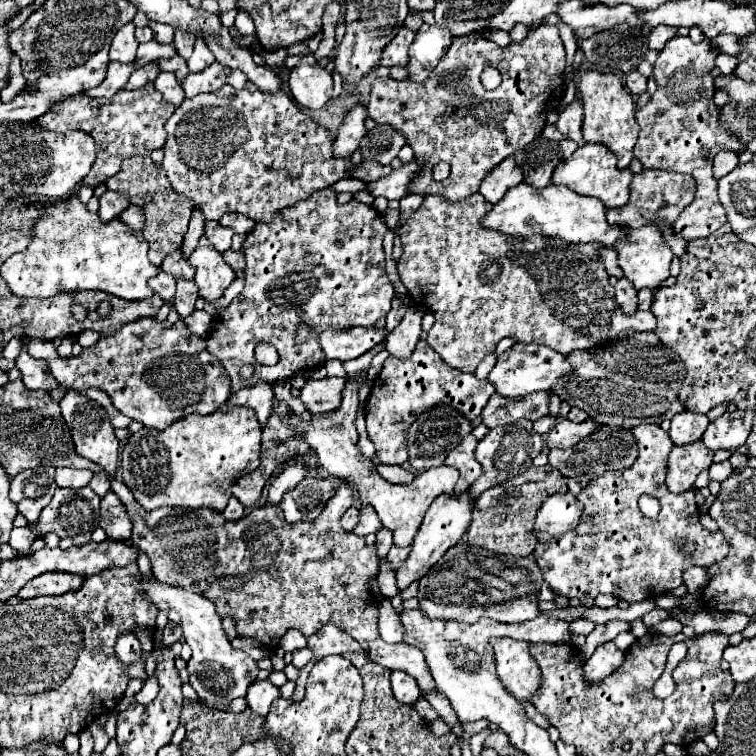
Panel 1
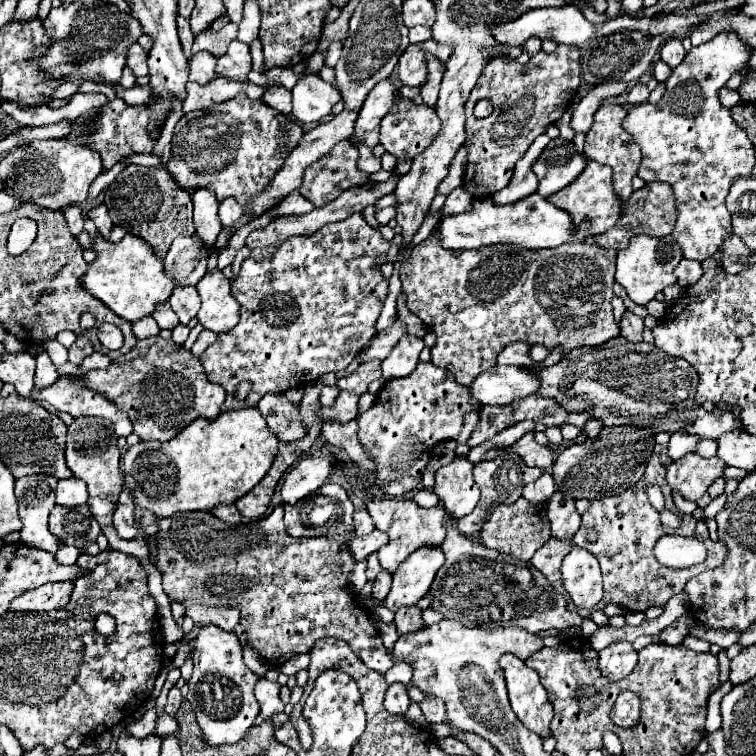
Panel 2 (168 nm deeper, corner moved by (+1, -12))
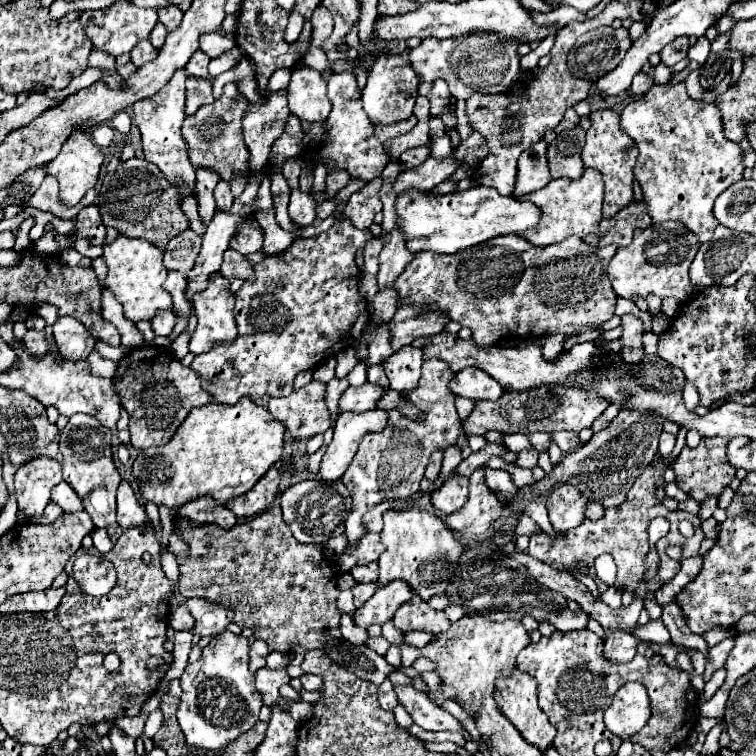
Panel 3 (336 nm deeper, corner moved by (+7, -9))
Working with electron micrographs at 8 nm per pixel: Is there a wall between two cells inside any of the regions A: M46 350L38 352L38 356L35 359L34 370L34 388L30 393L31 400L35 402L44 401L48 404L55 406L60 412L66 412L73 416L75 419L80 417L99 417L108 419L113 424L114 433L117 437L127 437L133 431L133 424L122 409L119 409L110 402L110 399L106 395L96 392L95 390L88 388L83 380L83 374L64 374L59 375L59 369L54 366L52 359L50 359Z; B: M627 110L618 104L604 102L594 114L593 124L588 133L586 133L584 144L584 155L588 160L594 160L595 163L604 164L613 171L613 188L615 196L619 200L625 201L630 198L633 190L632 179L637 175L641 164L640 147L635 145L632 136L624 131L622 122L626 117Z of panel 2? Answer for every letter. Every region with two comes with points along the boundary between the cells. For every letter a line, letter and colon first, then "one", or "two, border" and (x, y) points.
A: two, border (59, 375), (53, 382), (44, 387), (35, 387)
B: one

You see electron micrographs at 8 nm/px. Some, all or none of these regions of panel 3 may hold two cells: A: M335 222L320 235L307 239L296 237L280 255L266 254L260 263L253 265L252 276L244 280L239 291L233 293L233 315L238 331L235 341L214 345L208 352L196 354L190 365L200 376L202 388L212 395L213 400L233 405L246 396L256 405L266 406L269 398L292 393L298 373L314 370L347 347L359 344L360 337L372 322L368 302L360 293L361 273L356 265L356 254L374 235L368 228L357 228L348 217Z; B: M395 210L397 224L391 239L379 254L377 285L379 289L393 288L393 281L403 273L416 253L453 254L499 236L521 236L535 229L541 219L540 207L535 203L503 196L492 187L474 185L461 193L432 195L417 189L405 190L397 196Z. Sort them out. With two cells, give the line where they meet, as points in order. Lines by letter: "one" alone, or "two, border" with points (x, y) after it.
A: one
B: two, border (397, 224), (404, 235), (404, 245), (414, 254)

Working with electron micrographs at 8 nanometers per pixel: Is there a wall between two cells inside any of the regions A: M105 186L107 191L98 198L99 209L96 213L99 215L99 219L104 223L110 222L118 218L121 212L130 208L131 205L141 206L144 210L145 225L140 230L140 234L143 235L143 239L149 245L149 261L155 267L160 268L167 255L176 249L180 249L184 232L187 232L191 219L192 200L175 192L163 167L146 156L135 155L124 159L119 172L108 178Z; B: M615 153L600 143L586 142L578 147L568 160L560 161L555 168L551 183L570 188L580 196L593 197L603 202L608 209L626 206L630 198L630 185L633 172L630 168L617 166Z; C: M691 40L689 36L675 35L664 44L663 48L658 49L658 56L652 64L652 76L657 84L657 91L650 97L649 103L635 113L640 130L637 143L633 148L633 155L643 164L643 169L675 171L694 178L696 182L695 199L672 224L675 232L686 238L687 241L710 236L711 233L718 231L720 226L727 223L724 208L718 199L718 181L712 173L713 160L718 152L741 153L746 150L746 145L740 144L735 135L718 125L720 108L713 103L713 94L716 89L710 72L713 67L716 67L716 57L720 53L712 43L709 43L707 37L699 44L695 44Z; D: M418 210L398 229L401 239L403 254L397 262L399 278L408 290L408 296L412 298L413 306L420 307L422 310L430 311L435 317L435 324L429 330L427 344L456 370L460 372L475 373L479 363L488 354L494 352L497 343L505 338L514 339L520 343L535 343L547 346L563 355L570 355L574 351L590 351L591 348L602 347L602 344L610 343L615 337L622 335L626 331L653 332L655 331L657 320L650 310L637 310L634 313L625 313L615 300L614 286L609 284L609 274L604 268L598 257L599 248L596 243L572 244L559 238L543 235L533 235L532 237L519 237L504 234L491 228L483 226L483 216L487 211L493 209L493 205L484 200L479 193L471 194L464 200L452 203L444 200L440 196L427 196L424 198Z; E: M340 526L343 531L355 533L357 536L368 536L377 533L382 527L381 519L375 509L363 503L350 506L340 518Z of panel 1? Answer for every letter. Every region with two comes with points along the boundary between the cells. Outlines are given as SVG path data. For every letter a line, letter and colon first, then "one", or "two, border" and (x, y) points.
A: two, border (107, 189), (124, 191), (132, 204)
B: one
C: one
D: one
E: two, border (358, 504), (357, 523), (353, 530)

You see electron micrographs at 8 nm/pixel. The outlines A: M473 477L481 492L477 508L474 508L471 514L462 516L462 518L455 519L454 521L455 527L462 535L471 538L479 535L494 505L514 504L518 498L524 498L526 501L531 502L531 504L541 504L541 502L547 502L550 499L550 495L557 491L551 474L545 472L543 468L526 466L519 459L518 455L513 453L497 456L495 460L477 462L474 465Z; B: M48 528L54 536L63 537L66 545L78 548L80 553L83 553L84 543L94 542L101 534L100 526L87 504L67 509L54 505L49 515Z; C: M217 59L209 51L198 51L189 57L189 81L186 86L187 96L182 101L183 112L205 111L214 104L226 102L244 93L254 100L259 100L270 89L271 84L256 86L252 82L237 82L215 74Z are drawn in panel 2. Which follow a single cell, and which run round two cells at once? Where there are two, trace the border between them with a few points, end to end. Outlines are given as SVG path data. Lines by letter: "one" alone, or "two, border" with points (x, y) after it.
A: two, border (544, 473), (530, 481), (523, 488), (521, 497)
B: one
C: two, border (216, 76), (214, 79), (202, 84), (189, 81)

